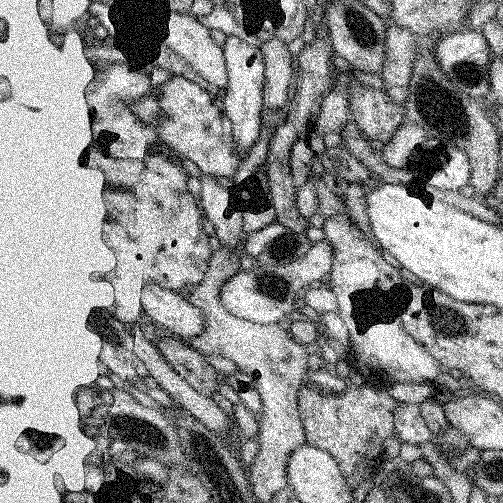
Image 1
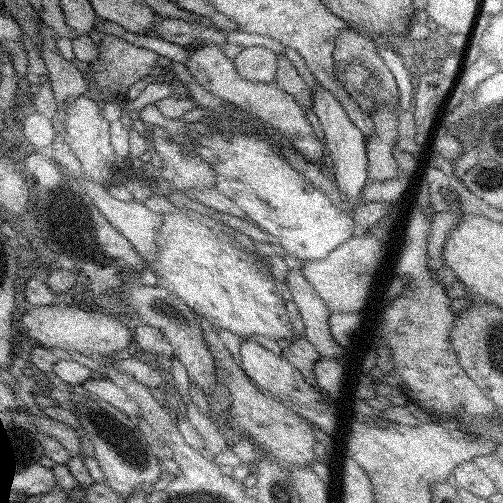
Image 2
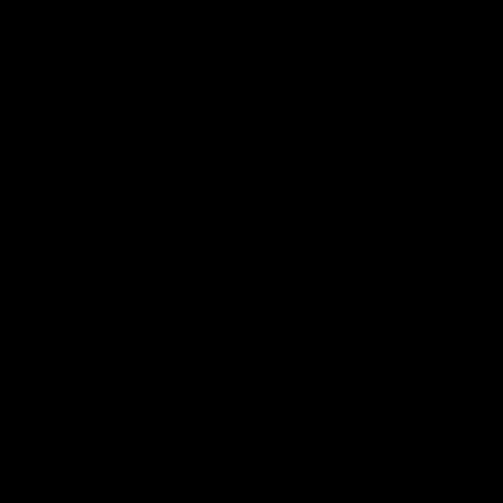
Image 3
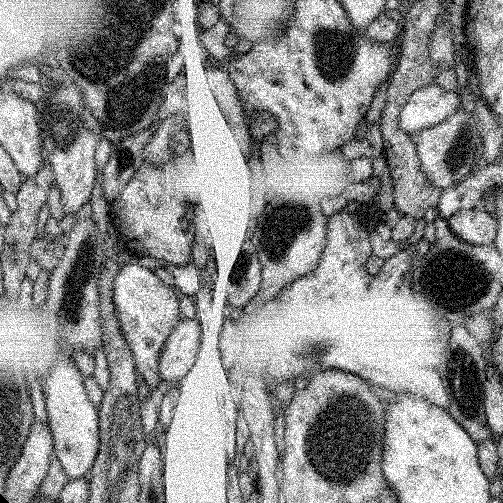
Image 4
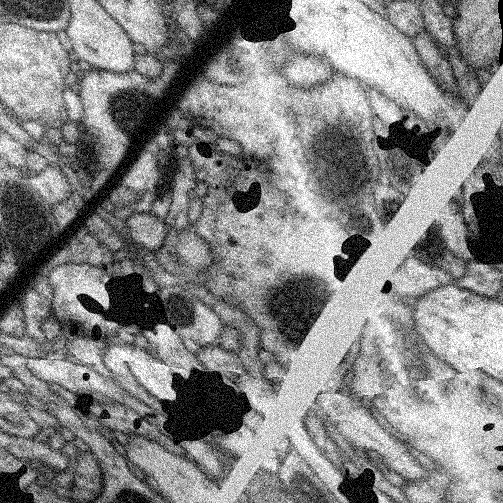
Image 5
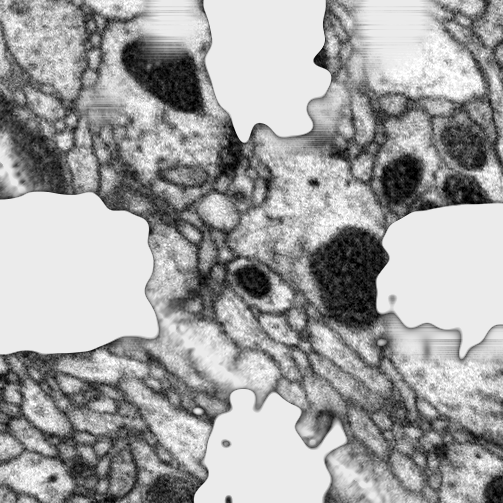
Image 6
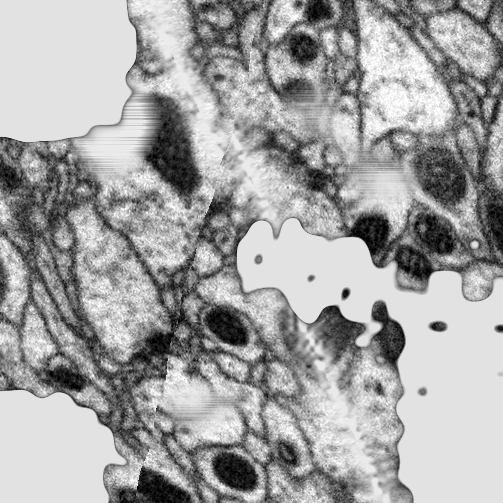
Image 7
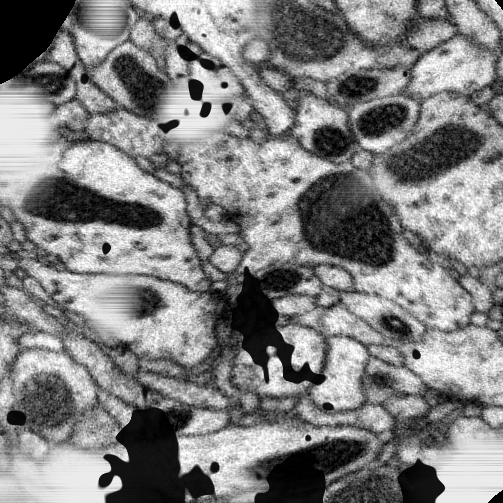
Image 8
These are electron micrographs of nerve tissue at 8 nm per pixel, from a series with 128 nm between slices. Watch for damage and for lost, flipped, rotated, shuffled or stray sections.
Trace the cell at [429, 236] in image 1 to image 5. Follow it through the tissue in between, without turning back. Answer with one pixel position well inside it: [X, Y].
[479, 338]

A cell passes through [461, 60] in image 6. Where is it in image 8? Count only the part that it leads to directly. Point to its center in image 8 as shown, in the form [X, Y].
[212, 11]

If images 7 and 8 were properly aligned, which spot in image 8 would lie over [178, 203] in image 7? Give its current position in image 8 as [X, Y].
[143, 226]

